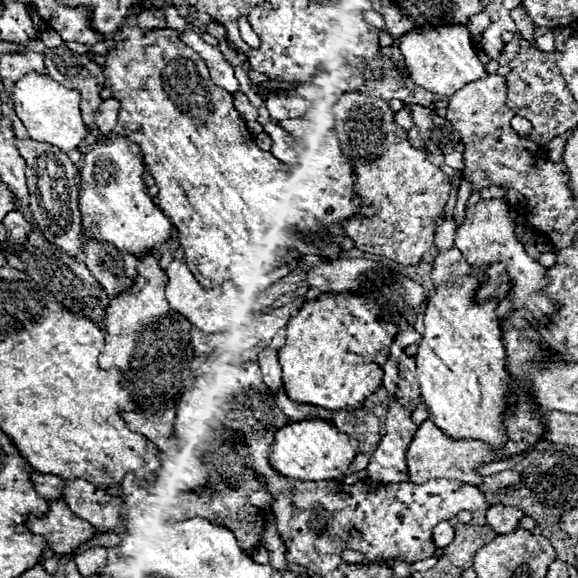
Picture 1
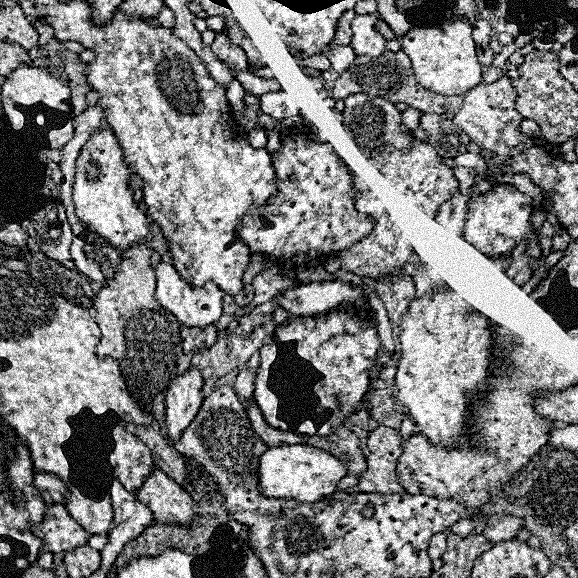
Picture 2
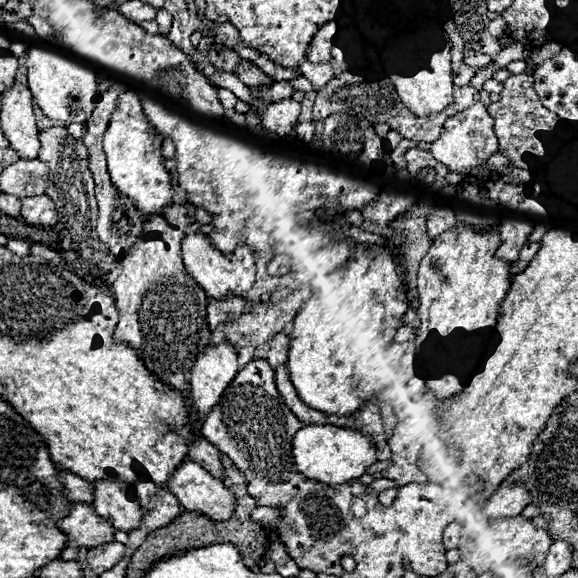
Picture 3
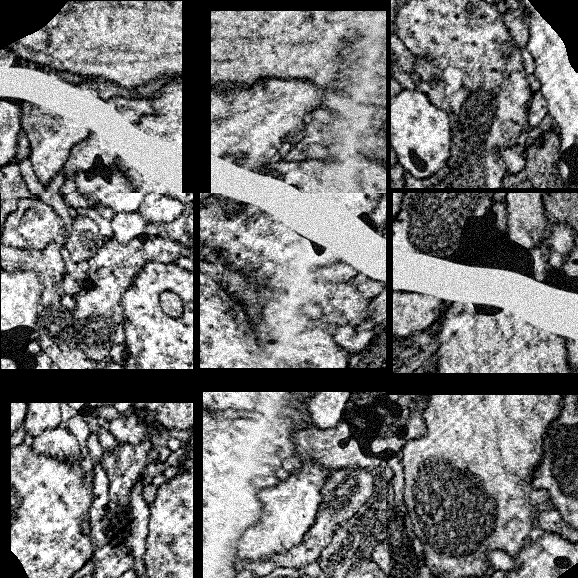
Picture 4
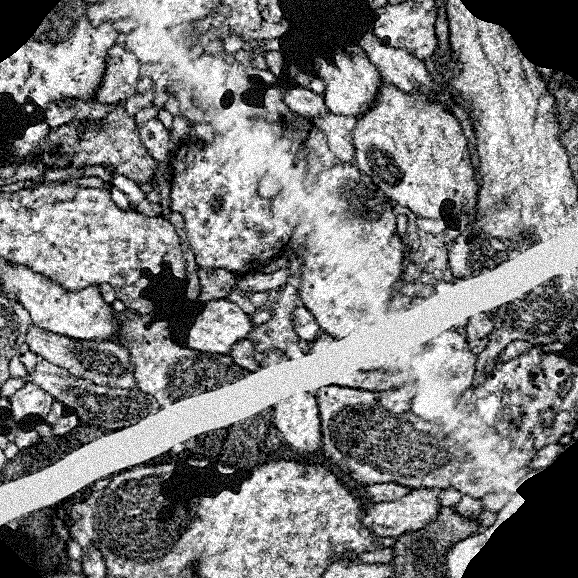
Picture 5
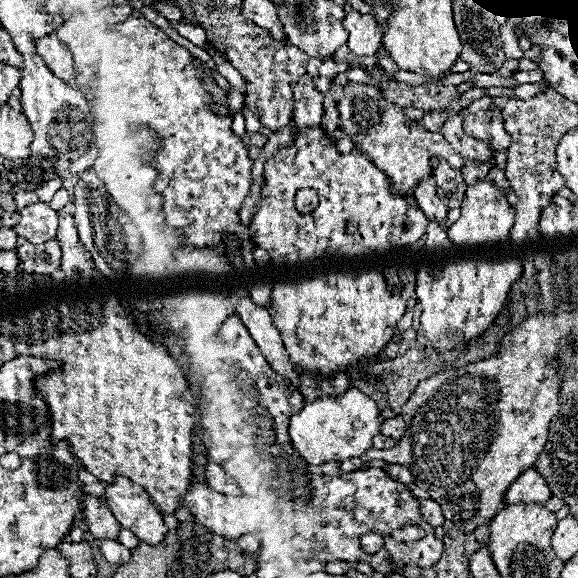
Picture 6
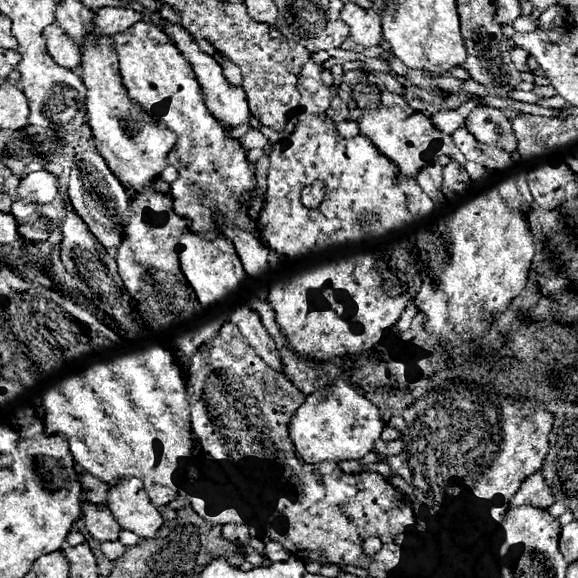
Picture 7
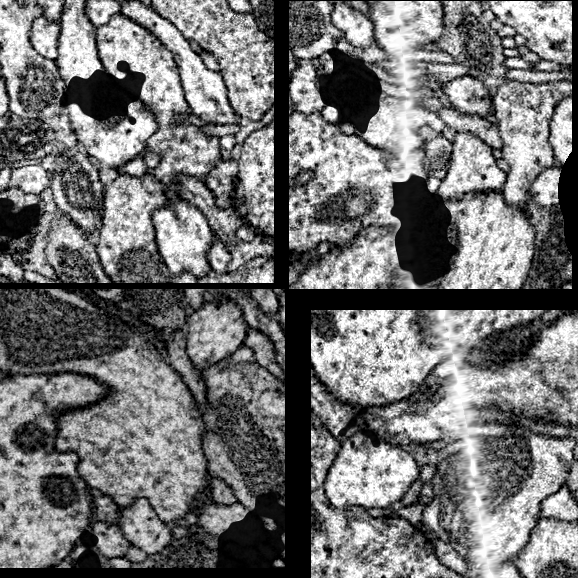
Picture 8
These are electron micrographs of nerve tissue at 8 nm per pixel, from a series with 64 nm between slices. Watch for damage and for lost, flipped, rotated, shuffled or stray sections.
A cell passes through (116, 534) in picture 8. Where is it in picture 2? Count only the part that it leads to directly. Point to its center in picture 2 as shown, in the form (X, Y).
(60, 533)

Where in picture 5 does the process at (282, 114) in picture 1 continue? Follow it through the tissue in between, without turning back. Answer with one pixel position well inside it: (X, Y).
(161, 143)

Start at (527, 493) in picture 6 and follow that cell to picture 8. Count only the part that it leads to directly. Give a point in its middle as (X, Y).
(561, 505)

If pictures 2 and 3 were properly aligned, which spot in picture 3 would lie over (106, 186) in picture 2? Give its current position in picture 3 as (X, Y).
(136, 158)

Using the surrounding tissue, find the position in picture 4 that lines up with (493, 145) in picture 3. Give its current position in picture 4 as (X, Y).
(28, 201)

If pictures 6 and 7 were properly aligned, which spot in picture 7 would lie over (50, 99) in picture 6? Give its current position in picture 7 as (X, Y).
(49, 82)

